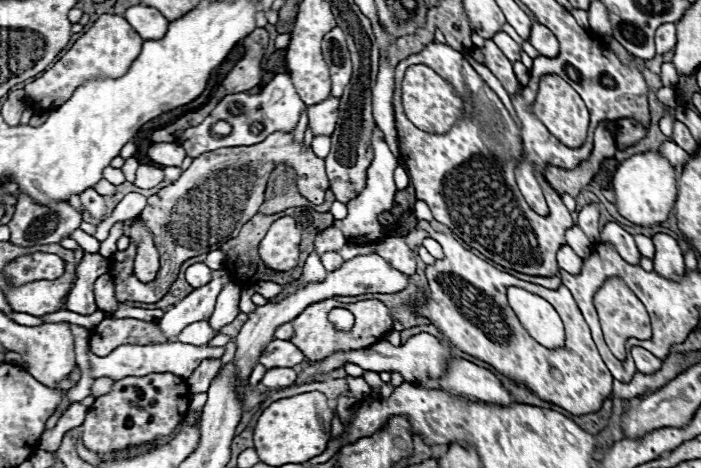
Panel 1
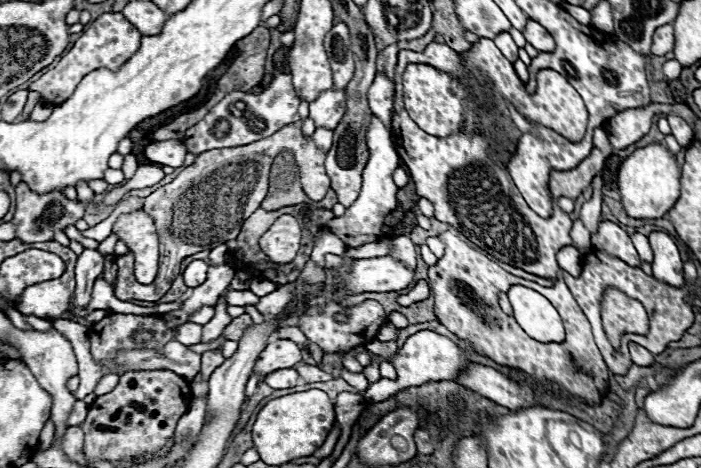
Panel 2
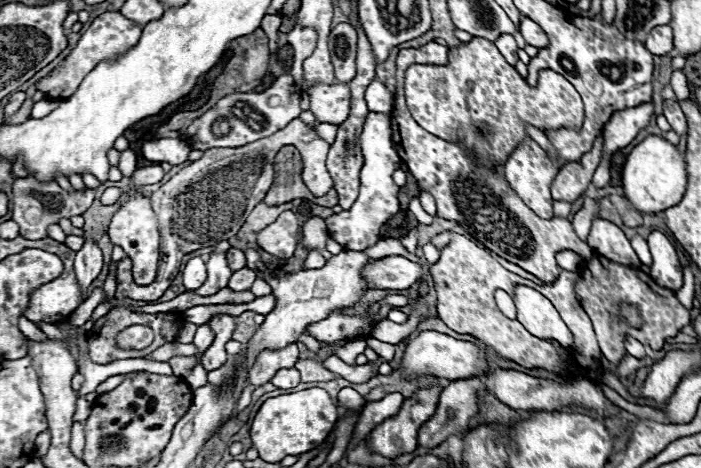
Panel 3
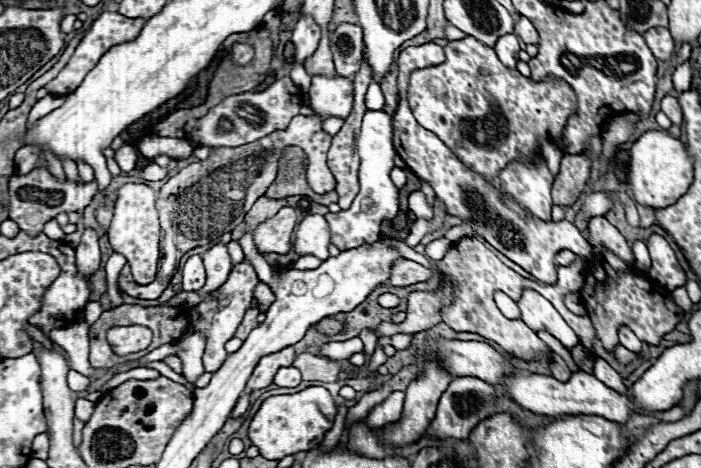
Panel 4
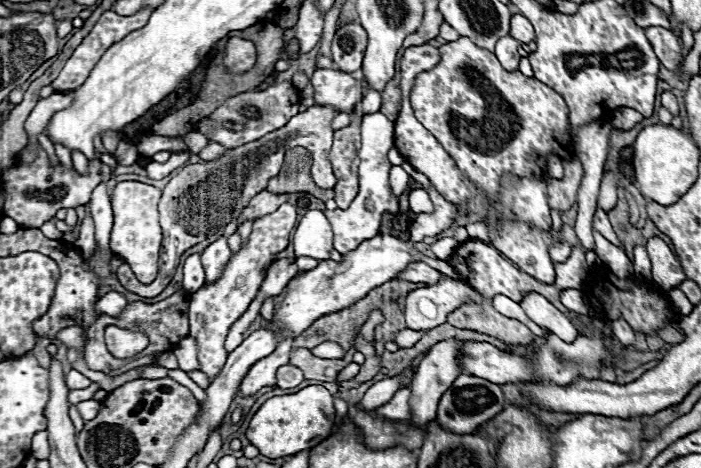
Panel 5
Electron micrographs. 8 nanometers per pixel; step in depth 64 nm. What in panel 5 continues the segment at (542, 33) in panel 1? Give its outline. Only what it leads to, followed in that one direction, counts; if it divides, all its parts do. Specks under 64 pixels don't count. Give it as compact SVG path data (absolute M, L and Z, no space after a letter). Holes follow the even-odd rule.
M514 14L514 16L512 16L512 22L510 22L510 36L514 36L516 40L520 40L520 42L524 42L524 44L536 40L532 24L530 24L522 14Z

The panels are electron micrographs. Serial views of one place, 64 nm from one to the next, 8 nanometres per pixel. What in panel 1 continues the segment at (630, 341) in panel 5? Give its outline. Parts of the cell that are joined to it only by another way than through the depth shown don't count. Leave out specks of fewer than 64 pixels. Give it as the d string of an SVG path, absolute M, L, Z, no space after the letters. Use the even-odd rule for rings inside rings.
M632 348L632 356L634 356L634 362L636 362L636 370L640 374L656 374L662 368L662 360L652 356L644 348Z

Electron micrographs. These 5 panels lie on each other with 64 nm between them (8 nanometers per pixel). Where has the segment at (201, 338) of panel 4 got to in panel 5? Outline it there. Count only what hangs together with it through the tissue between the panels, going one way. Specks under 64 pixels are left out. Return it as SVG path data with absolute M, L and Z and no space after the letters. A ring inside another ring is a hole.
M186 336L186 338L174 348L174 354L176 354L176 358L178 358L180 370L184 370L184 372L200 370L200 368L198 368L198 344L196 344L194 338Z

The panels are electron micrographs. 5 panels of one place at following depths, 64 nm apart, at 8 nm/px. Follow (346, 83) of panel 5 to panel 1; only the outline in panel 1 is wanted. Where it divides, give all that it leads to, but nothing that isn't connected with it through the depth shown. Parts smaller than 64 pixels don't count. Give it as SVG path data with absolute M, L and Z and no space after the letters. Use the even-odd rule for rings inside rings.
M326 98L320 104L314 104L308 108L310 128L314 136L330 136L334 132L336 120L338 120L338 98Z

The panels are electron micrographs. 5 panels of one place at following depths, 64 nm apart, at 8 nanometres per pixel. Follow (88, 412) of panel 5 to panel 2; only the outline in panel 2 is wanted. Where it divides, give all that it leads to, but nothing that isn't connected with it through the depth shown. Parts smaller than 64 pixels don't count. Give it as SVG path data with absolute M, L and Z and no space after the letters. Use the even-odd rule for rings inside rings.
M78 400L78 402L74 404L68 420L66 420L67 426L78 426L78 424L82 424L84 418L86 418L86 412L88 412L88 404L84 404L82 400Z

